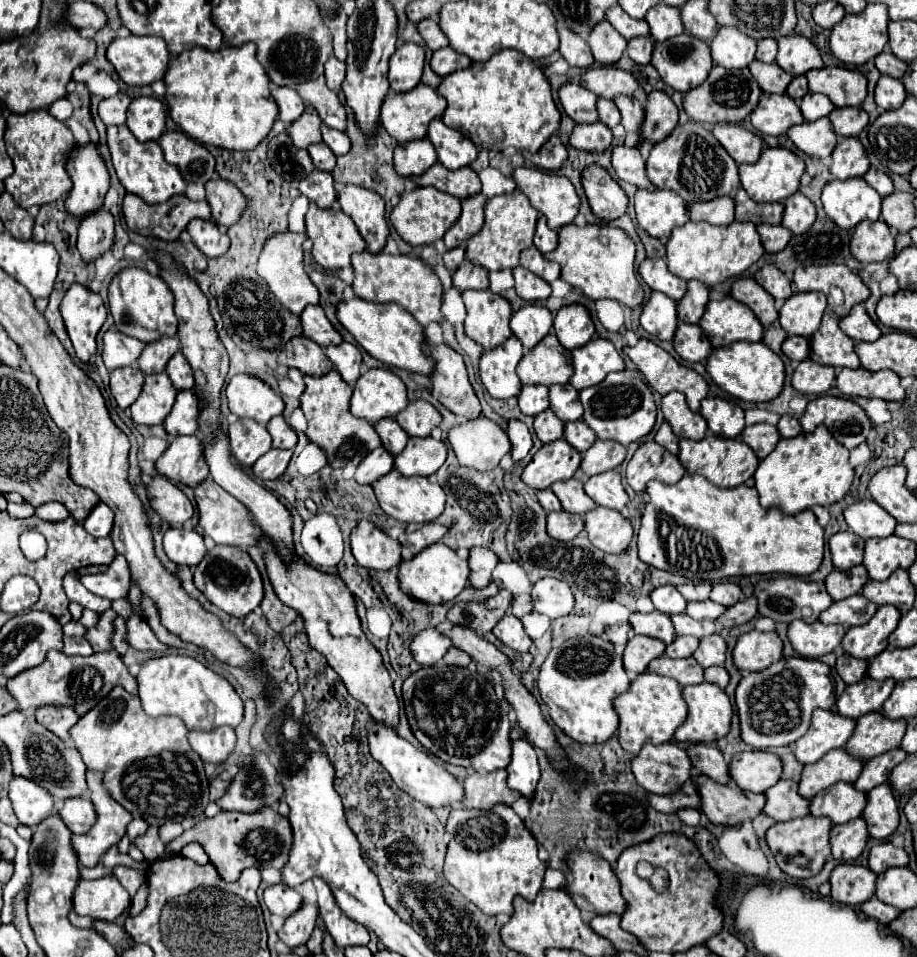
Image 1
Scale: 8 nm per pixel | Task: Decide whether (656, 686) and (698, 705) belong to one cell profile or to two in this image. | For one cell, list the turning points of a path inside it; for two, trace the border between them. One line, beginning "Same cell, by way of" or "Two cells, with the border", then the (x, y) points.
Two cells, with the border (674, 738), (677, 727), (687, 718), (688, 713), (687, 704), (683, 701), (682, 687)

